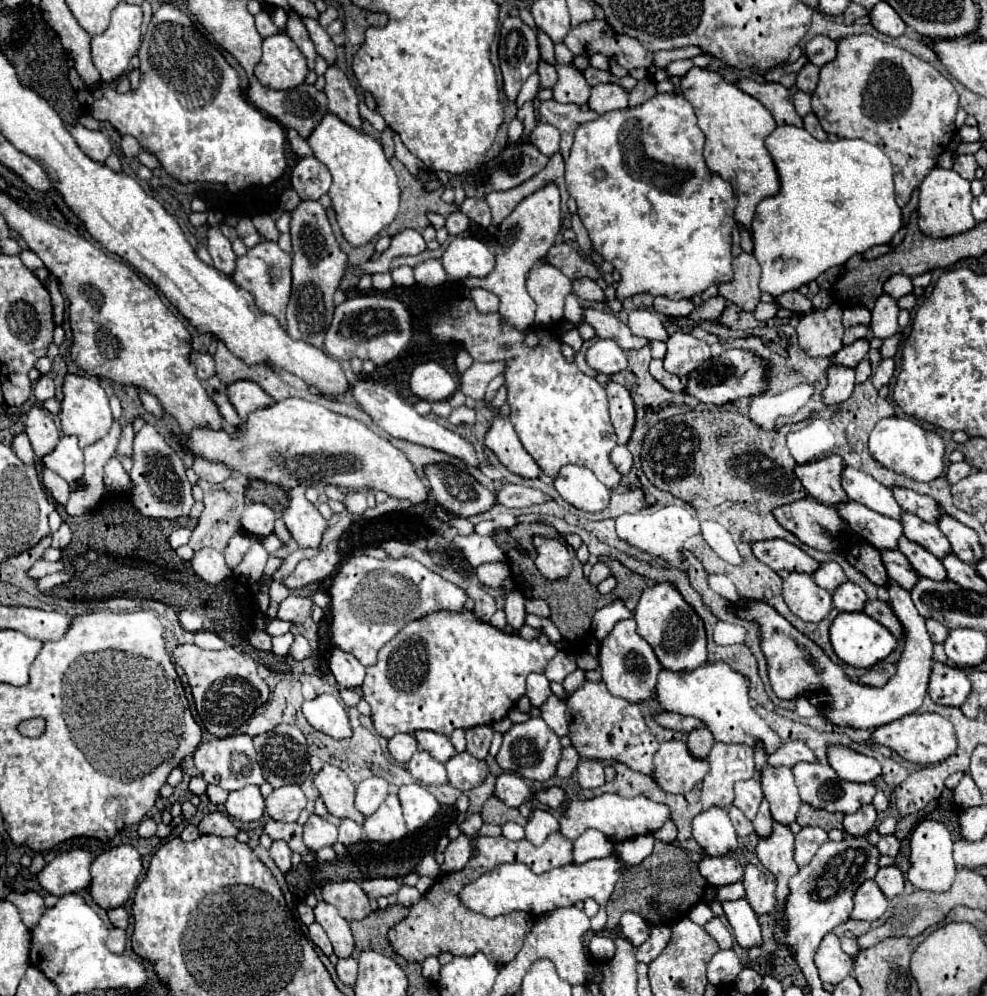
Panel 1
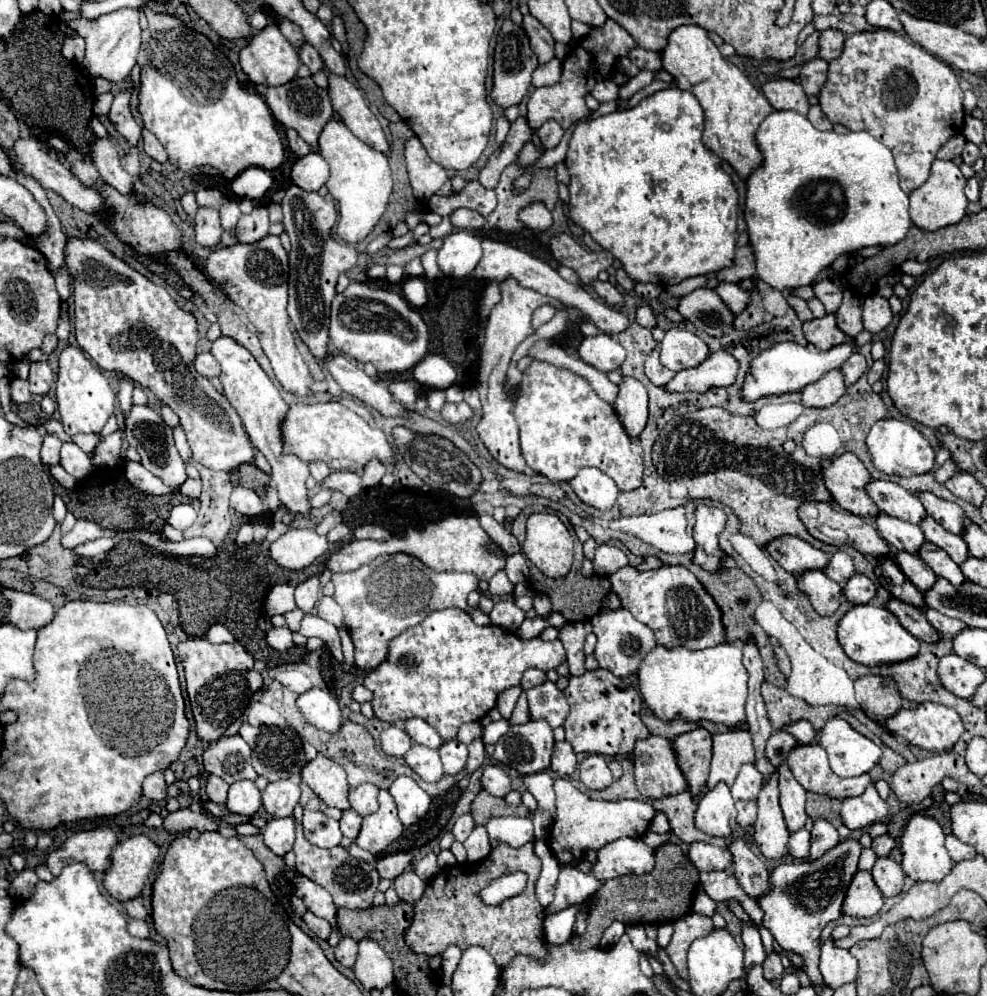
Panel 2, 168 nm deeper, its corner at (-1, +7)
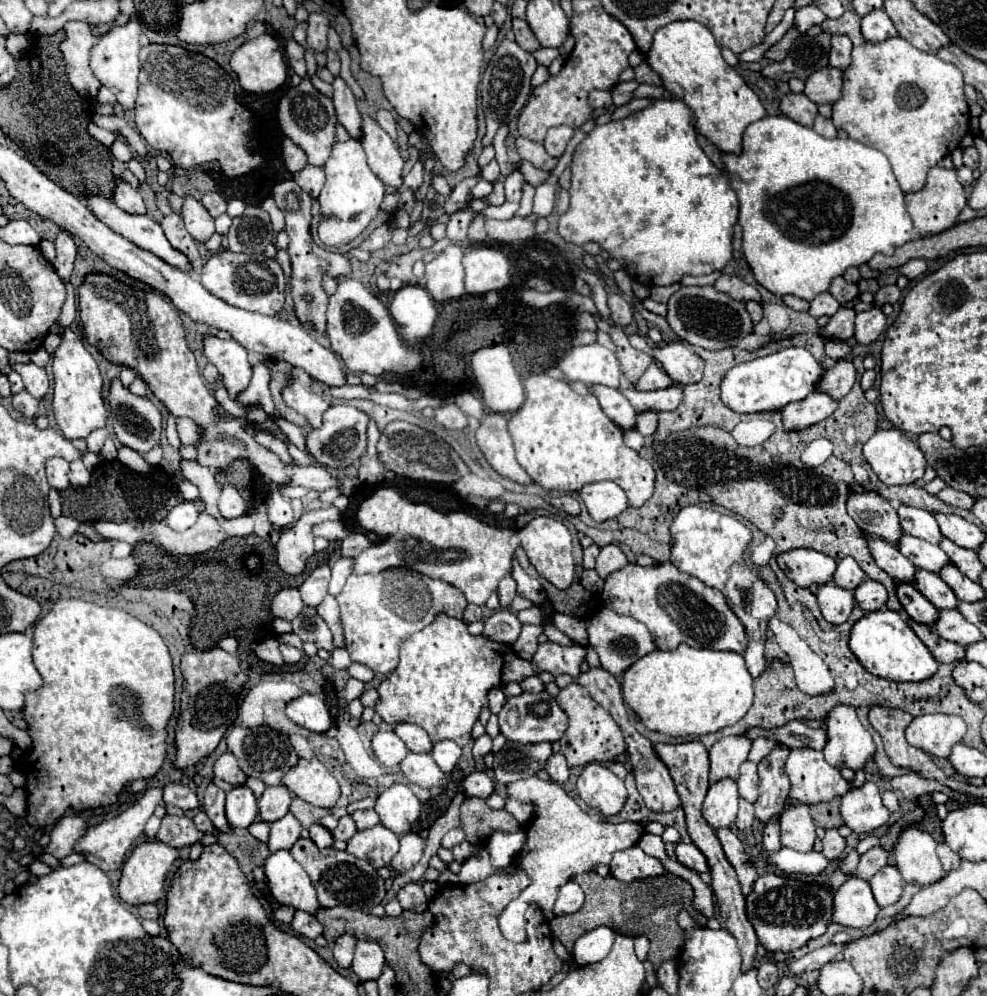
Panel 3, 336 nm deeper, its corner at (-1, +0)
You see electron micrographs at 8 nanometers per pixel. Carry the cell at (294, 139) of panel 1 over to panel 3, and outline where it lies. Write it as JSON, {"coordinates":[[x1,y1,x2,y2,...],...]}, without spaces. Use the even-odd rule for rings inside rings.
{"coordinates":[[284,139,282,151,284,151,286,169,288,169,290,173,298,173,298,171,306,165,306,153,304,153,298,145,294,145,290,139]]}

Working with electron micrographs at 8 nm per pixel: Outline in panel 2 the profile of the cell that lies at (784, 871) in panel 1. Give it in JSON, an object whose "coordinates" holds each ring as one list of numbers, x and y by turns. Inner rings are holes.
{"coordinates":[[778,774,762,786,758,796,758,818,754,822,754,840,764,854,764,858,778,860,788,854,788,838,790,832,784,824,782,810,778,806]]}

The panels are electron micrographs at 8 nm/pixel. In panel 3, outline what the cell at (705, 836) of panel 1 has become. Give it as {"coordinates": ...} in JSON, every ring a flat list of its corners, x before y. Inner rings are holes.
{"coordinates":[[720,779,710,785,702,815,712,829,730,827,736,821,738,813,738,785,732,779]]}

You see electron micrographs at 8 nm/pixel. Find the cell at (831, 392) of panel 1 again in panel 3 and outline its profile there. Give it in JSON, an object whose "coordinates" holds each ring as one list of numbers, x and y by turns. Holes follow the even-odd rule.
{"coordinates":[[818,391,808,395,802,401,788,403,780,411,784,431,798,431,798,429,812,427,812,425,820,423,822,419,830,417,836,407,838,407,838,401,834,401,830,395,818,393]]}

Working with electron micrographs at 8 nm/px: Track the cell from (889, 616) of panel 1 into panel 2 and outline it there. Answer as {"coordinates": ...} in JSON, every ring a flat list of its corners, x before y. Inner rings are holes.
{"coordinates":[[890,598,886,608,900,620,900,624,916,638,924,640,924,642,938,642,938,632,930,626,930,622,926,620,924,612,920,612,916,606,912,604,904,604,902,600]]}

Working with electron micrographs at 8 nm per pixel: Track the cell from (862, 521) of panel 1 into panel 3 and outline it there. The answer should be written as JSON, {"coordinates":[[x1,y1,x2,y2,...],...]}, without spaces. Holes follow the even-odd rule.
{"coordinates":[[902,535,898,549,918,569,926,569,926,571,938,573,942,567,946,567,946,565,952,563,950,557,938,545,932,545,932,543,924,541,924,539,916,539,912,535]]}

